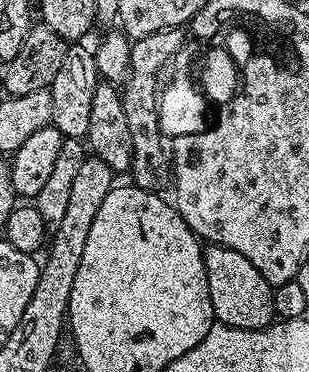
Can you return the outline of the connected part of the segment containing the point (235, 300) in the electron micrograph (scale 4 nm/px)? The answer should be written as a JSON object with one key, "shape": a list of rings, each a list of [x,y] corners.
{"shape":[[[210,247],[205,250],[204,256],[208,295],[212,299],[215,322],[237,329],[269,329],[276,317],[274,291],[264,275],[260,275],[260,271],[256,271],[256,267],[252,267],[252,263],[240,255],[240,251]]]}

